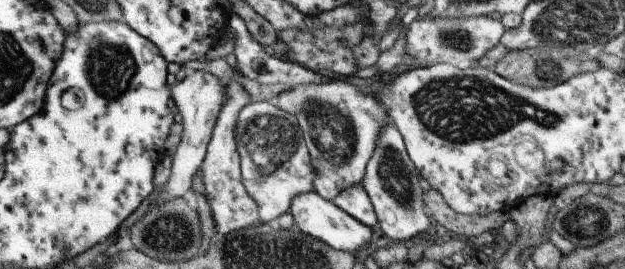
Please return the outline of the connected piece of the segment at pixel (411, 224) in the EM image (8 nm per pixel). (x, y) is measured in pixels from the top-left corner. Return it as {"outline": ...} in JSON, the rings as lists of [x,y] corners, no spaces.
{"outline":[[[387,122],[380,131],[361,184],[370,197],[380,228],[387,237],[410,244],[418,233],[428,233],[429,215],[424,207],[418,169],[411,161],[403,136],[393,122]]]}

